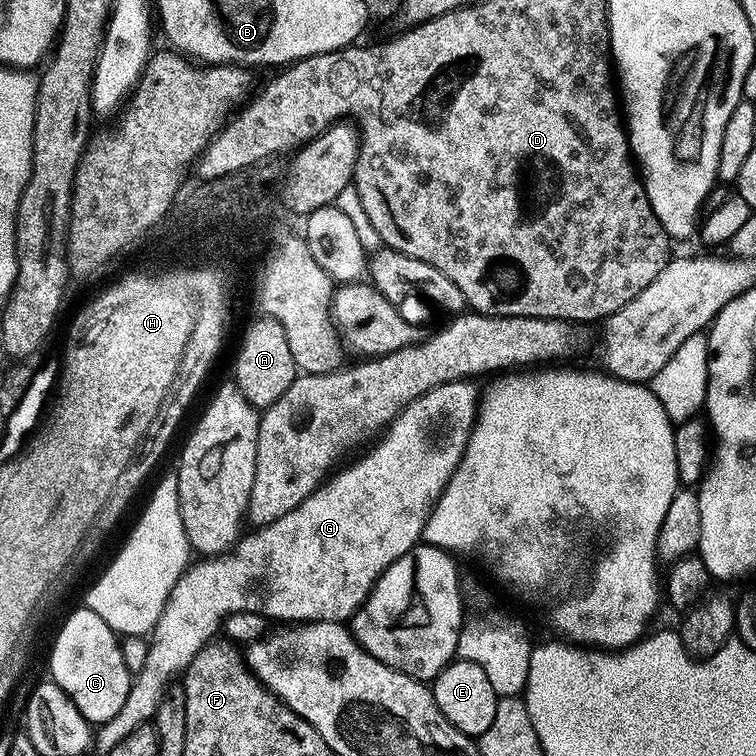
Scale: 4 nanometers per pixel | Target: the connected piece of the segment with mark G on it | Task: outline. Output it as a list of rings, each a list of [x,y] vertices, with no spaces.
[[[471,379],[455,380],[449,384],[439,384],[438,387],[432,388],[426,394],[422,394],[417,400],[411,400],[400,411],[399,416],[391,424],[387,425],[386,431],[379,437],[379,439],[381,438],[380,442],[374,448],[370,449],[357,464],[352,464],[349,468],[344,469],[341,467],[335,474],[329,475],[316,491],[311,492],[294,510],[282,514],[282,518],[257,527],[255,530],[252,530],[249,536],[247,534],[241,535],[231,551],[211,558],[197,559],[197,564],[195,561],[191,566],[185,568],[184,573],[178,578],[174,590],[168,595],[168,601],[164,604],[164,609],[158,618],[158,622],[152,627],[150,639],[147,641],[147,643],[149,642],[148,653],[144,656],[144,665],[141,666],[140,673],[137,671],[132,677],[130,694],[126,698],[126,702],[122,702],[122,710],[118,710],[118,714],[114,714],[114,718],[110,718],[105,724],[101,724],[95,729],[95,751],[98,750],[100,754],[105,754],[113,750],[114,746],[118,746],[118,742],[122,742],[128,734],[134,730],[138,730],[139,727],[147,725],[155,717],[158,706],[164,701],[165,696],[170,691],[170,685],[168,683],[171,682],[172,676],[177,675],[176,677],[179,677],[181,674],[187,672],[188,663],[196,657],[198,650],[202,650],[205,644],[209,643],[215,637],[212,636],[215,632],[219,633],[221,631],[224,620],[232,612],[252,611],[254,614],[262,615],[272,622],[273,620],[280,620],[276,622],[311,622],[313,620],[351,621],[356,611],[362,607],[364,601],[368,599],[368,595],[372,593],[372,588],[375,586],[377,578],[395,560],[409,555],[415,549],[416,545],[421,543],[424,535],[424,524],[427,523],[428,516],[431,515],[436,501],[439,500],[444,492],[444,488],[447,487],[453,474],[456,472],[456,467],[460,465],[460,459],[464,456],[472,428],[476,425],[478,388],[476,392],[476,388],[472,384],[475,383]]]

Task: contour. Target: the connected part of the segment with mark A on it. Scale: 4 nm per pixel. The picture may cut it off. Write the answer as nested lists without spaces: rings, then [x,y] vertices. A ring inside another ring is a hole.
[[[261,315],[244,332],[240,340],[240,353],[236,356],[236,377],[234,383],[240,388],[249,403],[257,410],[269,408],[294,382],[298,369],[294,362],[294,354],[290,354],[288,331],[280,325],[279,320],[271,316]]]

